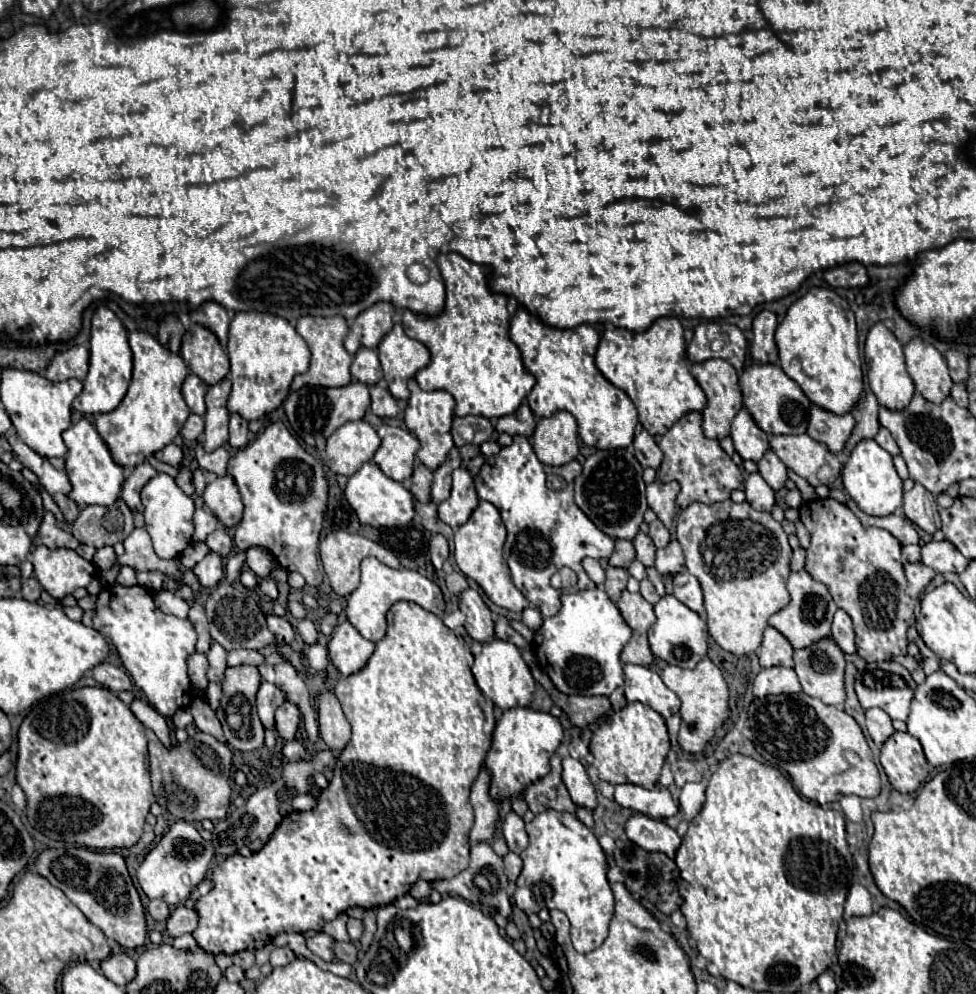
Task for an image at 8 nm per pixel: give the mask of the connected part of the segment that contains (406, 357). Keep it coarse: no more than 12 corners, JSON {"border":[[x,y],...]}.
{"border":[[395,325],[379,343],[383,379],[395,399],[429,363],[429,349]]}

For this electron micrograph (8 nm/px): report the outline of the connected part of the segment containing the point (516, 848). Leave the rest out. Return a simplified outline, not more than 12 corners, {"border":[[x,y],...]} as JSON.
{"border":[[513,811],[501,823],[509,851],[527,849],[523,819]]}

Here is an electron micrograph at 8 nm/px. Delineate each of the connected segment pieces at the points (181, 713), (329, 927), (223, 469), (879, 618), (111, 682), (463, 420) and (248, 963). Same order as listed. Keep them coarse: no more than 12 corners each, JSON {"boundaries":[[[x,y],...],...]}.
{"boundaries":[[[179,709],[173,715],[175,727],[187,727],[193,723],[191,711]],[[346,912],[323,927],[335,941],[349,941]],[[201,443],[195,457],[201,469],[225,477],[229,453],[225,447],[205,453]],[[847,505],[799,507],[805,571],[855,625],[857,653],[907,653],[901,543]],[[111,663],[91,669],[93,679],[113,693],[131,691],[131,679]],[[455,417],[455,447],[481,445],[493,433],[485,417]],[[251,951],[237,953],[233,963],[241,969],[255,965]]]}

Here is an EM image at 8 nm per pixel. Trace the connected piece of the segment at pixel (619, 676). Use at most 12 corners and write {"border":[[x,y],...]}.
{"border":[[603,589],[561,595],[533,653],[557,691],[623,685],[629,625]]}

